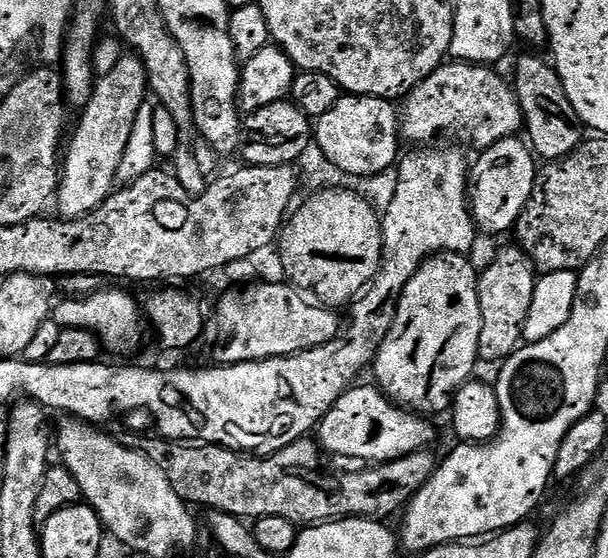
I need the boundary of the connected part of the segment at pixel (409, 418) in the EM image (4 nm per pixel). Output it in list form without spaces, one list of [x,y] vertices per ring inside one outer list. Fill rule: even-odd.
[[[372,384],[360,385],[347,390],[319,423],[319,444],[326,454],[354,457],[361,461],[357,463],[384,463],[430,448],[429,444],[437,437],[429,422],[432,420],[390,401],[380,388]]]

